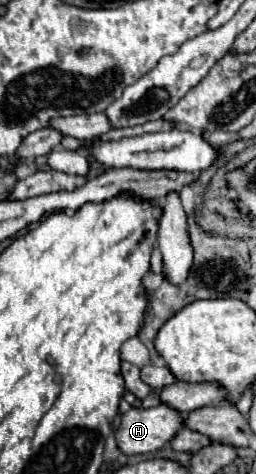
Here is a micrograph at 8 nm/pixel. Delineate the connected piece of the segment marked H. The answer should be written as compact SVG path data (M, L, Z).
M160 404L156 408L144 410L144 408L130 408L126 414L120 414L120 420L114 428L114 438L116 438L116 446L120 452L124 452L126 456L132 454L148 454L148 452L156 452L160 450L180 428L182 428L182 416L166 406Z

